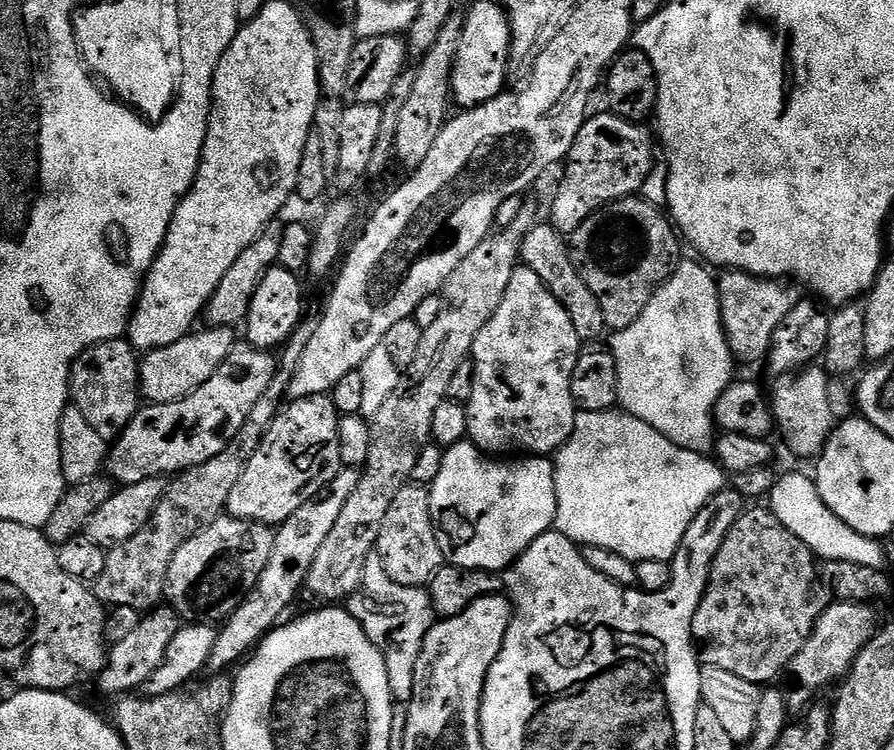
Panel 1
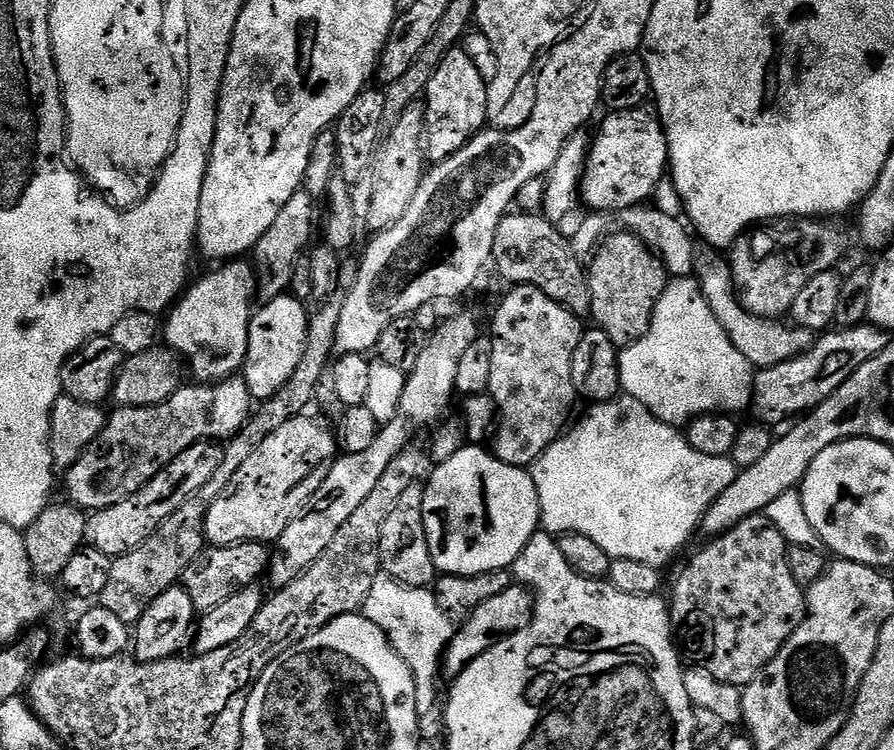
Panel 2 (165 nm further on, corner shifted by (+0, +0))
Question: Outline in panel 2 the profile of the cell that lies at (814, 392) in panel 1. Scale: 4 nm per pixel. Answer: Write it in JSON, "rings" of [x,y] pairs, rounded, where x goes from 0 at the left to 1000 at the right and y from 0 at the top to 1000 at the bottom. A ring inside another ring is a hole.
{"rings":[[[787,333],[777,343],[777,367],[781,369],[784,389],[793,404],[794,413],[802,421],[803,429],[815,447],[817,456],[826,464],[827,471],[836,477],[842,492],[849,493],[870,488],[884,477],[895,475],[911,457],[911,445],[900,437],[893,437],[881,429],[874,429],[868,424],[840,421],[823,396],[819,383],[819,361],[814,357],[813,345],[805,347],[800,335]]]}

